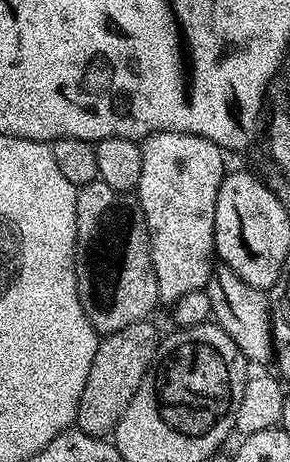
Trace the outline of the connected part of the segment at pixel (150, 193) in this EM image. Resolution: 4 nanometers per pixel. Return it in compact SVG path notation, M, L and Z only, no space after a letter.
M156 132L141 139L144 165L136 201L144 212L150 255L156 272L158 297L173 304L188 292L205 290L216 265L214 225L216 196L228 173L222 147L212 140L184 132Z

